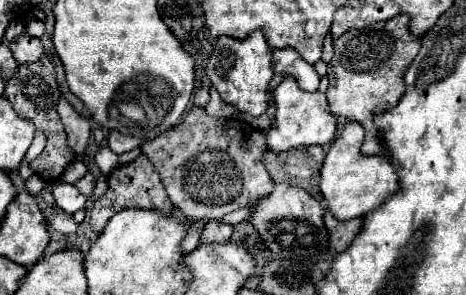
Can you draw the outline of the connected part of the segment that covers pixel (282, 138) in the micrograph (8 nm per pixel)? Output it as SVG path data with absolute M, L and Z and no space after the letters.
M286 75L284 81L274 89L276 103L276 119L266 133L268 149L274 153L288 151L294 147L310 147L310 145L328 145L336 135L336 117L328 111L326 95L320 91L306 93L298 87L296 79Z

